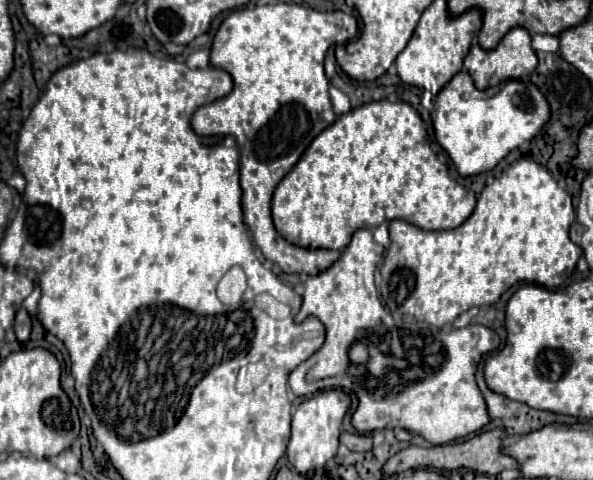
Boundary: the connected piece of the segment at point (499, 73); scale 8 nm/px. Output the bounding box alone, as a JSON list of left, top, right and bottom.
[463,27,537,89]

